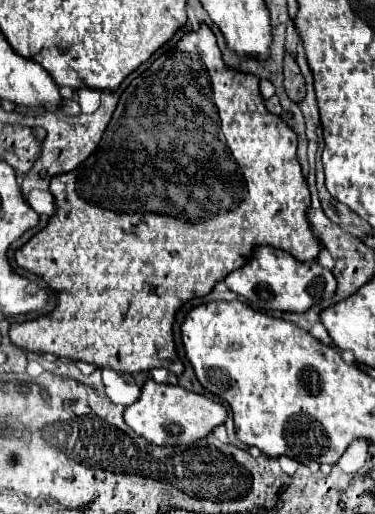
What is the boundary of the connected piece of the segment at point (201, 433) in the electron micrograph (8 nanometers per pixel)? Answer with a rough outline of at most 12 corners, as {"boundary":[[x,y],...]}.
{"boundary":[[147,379],[125,423],[155,445],[191,445],[221,403]]}

